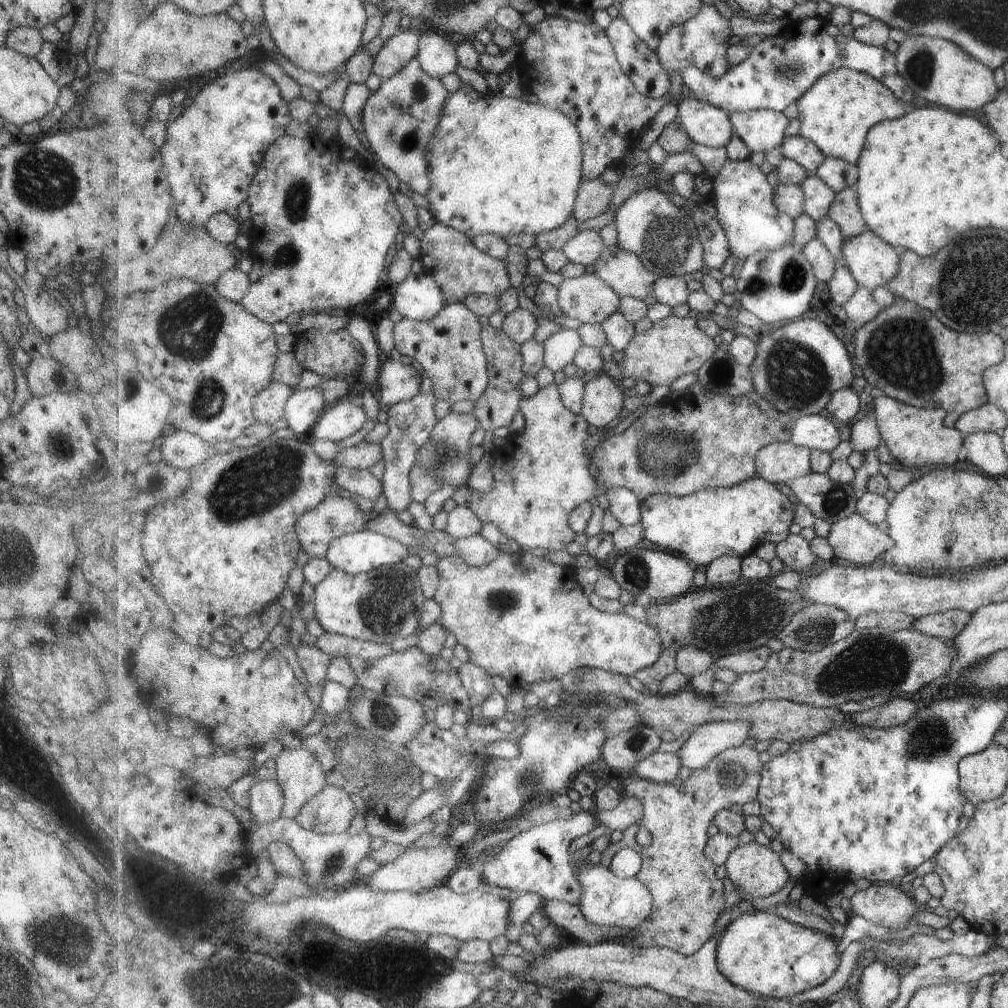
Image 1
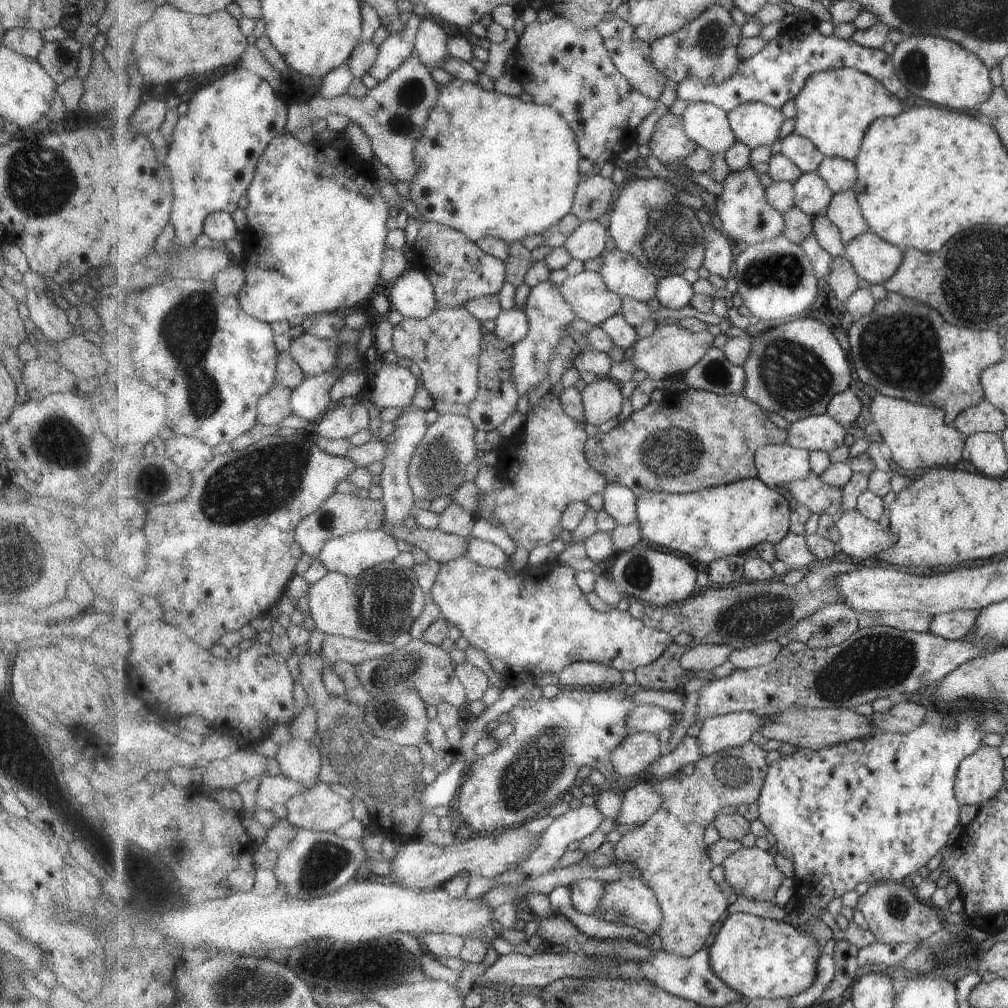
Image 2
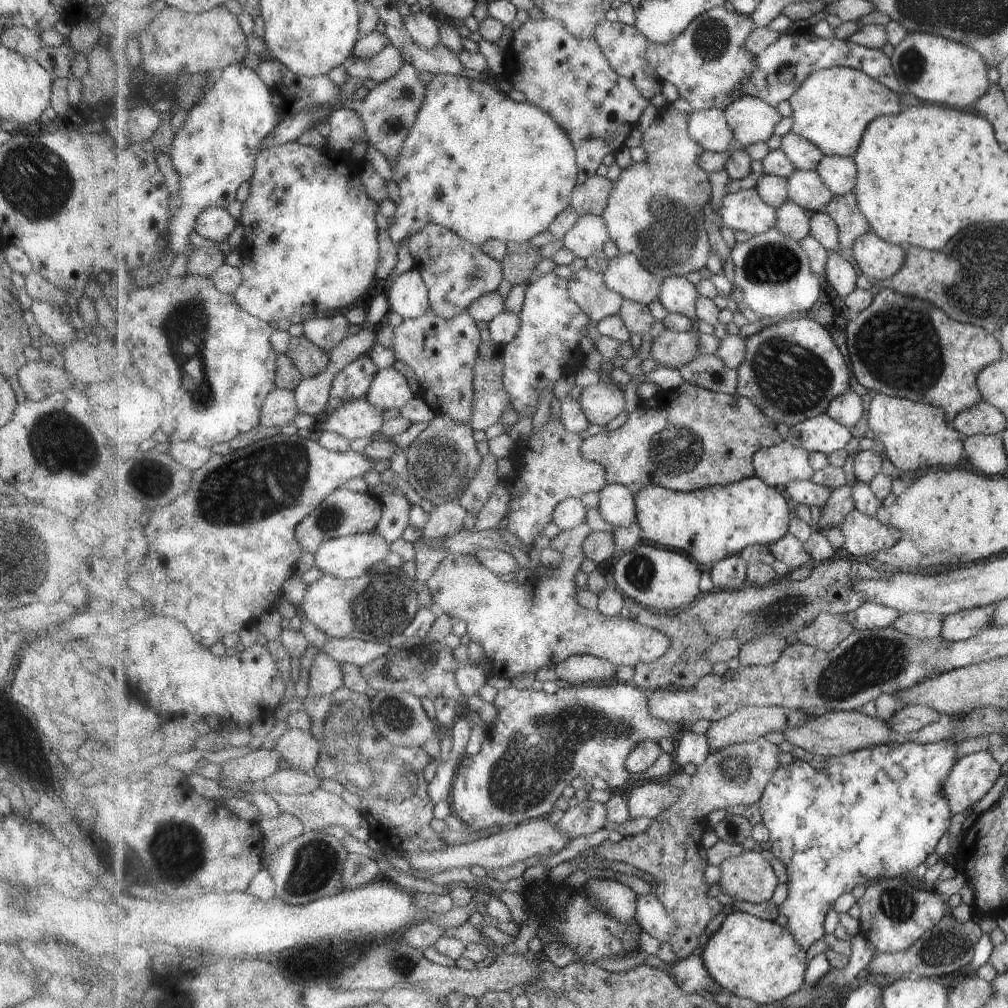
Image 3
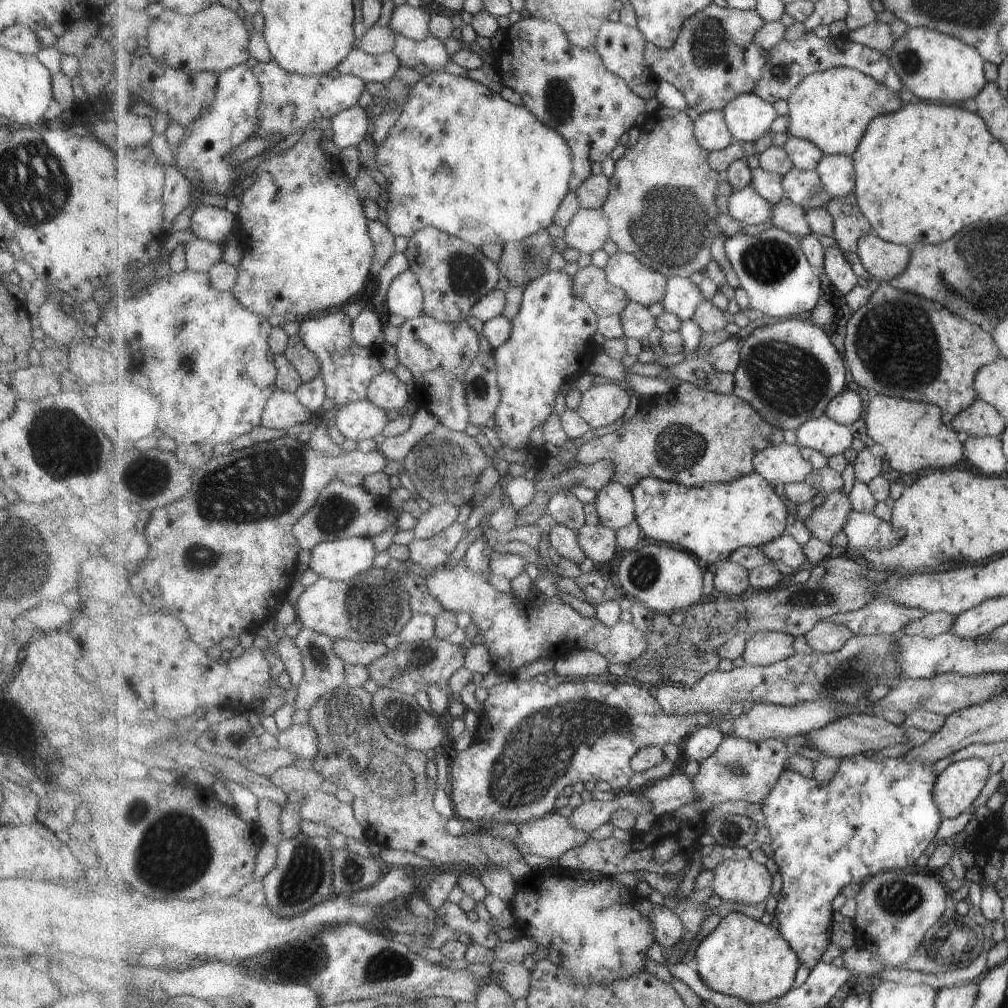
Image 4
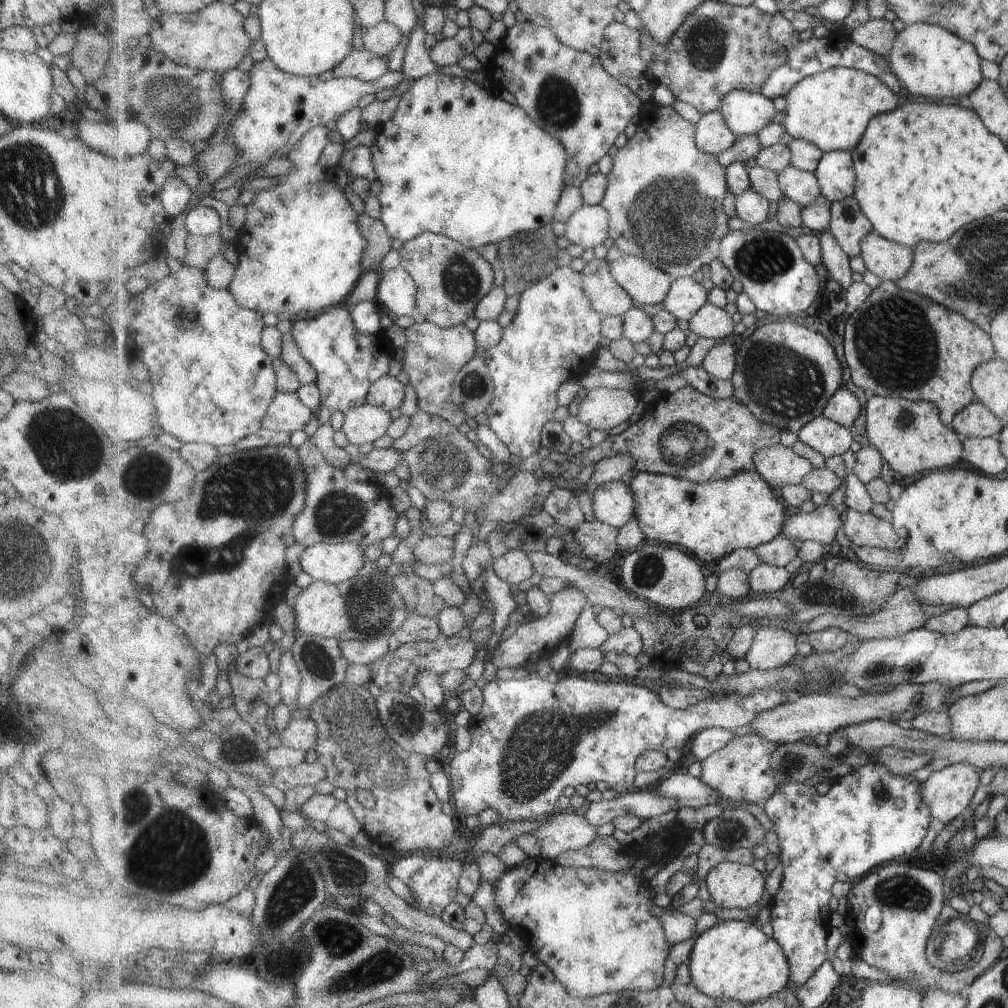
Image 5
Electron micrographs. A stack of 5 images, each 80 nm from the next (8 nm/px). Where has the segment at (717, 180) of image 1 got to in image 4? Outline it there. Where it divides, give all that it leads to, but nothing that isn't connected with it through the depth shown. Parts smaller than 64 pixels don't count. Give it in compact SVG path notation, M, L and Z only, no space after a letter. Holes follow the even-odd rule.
M751 186L744 190L733 191L729 198L727 214L742 225L761 227L767 220L772 219L774 205L764 200Z

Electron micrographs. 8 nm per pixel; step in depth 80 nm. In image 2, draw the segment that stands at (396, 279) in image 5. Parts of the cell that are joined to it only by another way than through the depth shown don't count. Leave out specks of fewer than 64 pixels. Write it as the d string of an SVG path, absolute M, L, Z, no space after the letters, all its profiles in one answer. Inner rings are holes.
M414 267L393 283L390 302L393 311L411 319L429 318L440 307L433 282Z

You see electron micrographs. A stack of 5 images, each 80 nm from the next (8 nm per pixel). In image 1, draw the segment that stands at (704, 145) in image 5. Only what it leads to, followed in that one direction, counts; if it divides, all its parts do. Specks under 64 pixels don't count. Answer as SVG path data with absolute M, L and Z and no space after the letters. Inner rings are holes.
M684 98L677 104L682 128L692 142L724 148L734 136L730 114L707 102Z

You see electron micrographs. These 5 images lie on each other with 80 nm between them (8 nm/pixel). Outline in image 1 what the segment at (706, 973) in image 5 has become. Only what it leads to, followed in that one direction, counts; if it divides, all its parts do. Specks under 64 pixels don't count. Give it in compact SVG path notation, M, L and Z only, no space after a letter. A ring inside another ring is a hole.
M769 910L741 914L727 927L717 948L718 968L737 988L743 988L753 994L761 994L766 998L777 998L777 1000L793 998L805 990L811 990L827 982L835 974L840 957L841 954L837 953L837 940L834 942L831 936L785 920Z

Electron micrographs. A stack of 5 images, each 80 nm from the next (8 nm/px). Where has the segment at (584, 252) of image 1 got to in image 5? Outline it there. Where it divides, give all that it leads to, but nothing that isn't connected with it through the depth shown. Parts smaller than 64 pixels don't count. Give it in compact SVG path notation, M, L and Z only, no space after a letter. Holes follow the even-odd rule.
M584 204L566 224L566 237L584 249L594 249L610 238L610 216L602 204Z

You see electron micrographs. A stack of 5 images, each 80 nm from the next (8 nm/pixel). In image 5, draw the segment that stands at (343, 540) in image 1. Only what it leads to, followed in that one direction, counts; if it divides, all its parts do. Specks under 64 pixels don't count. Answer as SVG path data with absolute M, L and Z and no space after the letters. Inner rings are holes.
M355 542L313 544L301 553L300 565L314 581L338 584L354 579L365 570L367 551Z

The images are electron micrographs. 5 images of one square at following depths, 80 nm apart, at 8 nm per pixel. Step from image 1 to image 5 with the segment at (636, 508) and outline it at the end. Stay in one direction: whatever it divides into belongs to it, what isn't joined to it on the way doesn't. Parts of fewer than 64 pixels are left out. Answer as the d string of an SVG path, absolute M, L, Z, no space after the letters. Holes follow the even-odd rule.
M626 479L600 486L593 494L595 517L617 529L635 517L634 492Z

